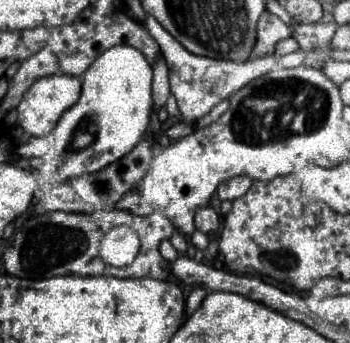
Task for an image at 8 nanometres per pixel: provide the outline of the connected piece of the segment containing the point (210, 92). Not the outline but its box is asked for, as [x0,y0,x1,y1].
[147,18,277,122]

